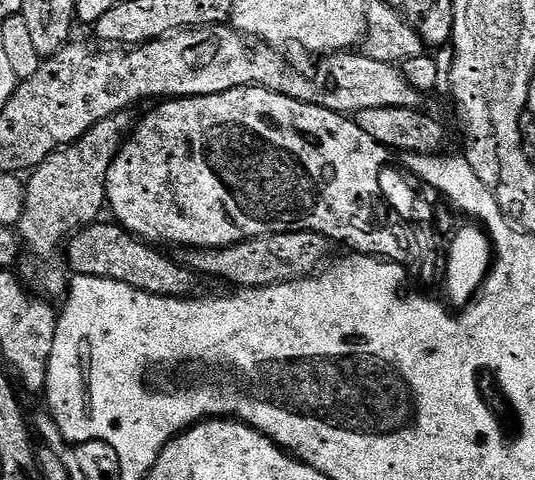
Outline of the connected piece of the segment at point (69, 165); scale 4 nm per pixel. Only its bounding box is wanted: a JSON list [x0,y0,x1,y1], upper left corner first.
[17,112,133,303]

